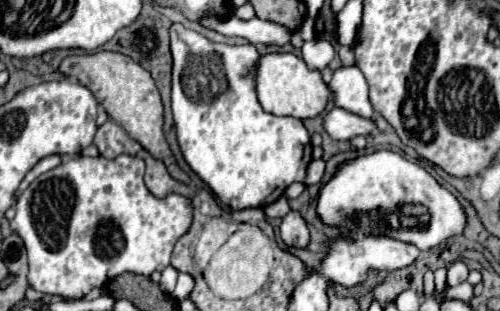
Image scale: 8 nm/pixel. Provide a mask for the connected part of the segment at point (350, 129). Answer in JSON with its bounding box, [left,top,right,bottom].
[323,108,377,140]

